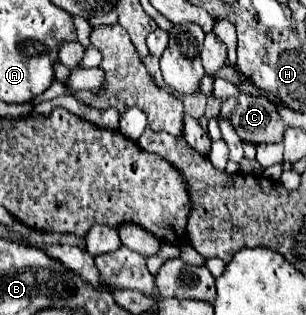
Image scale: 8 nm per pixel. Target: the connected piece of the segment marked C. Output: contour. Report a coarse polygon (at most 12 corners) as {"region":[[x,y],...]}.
{"region":[[242,93],[220,115],[246,143],[280,143],[284,123],[266,97]]}

